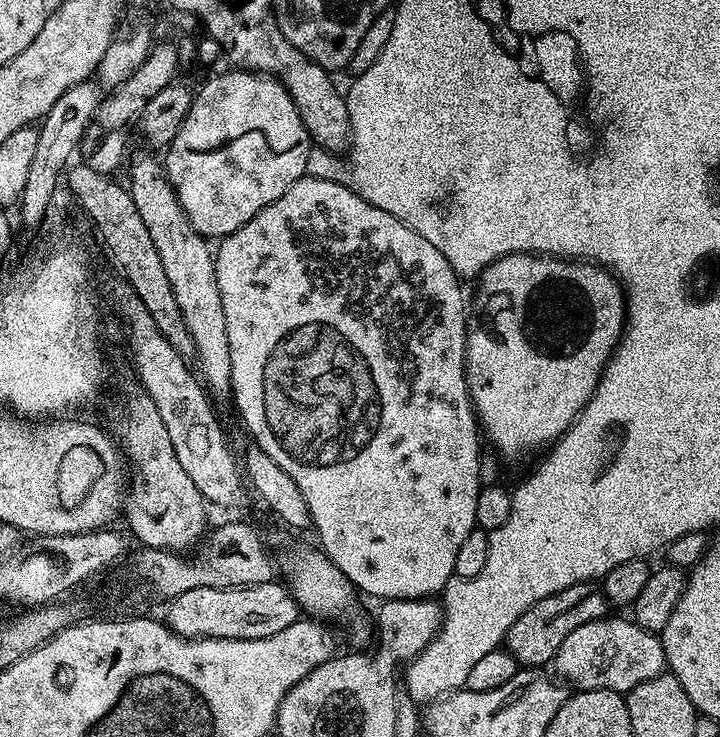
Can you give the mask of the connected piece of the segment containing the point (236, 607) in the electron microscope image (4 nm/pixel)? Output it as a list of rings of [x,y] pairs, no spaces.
[[[276,580],[254,587],[194,587],[169,601],[167,608],[165,623],[188,639],[257,640],[281,633],[300,618],[291,592]]]

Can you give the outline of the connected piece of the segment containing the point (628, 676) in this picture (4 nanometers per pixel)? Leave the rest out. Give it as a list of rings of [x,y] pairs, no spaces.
[[[609,614],[603,620],[591,620],[586,622],[586,626],[578,626],[578,630],[573,630],[566,637],[566,642],[562,642],[554,661],[554,669],[557,672],[555,675],[565,685],[576,690],[605,688],[611,692],[627,694],[634,686],[665,671],[664,647],[659,635],[647,632],[631,618],[619,620],[615,615]]]

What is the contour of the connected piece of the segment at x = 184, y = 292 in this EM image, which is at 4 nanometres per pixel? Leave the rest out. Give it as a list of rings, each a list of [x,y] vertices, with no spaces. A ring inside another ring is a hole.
[[[143,151],[133,158],[132,169],[128,172],[127,183],[134,198],[134,206],[138,206],[138,214],[142,214],[146,230],[150,230],[154,250],[158,250],[158,258],[162,258],[170,286],[174,286],[174,298],[178,300],[178,310],[182,312],[186,330],[190,332],[190,338],[194,338],[194,360],[200,363],[199,379],[213,401],[227,401],[232,395],[230,338],[226,335],[222,294],[218,294],[213,249],[205,237],[196,233],[192,221],[182,210],[168,175],[164,173],[163,163],[157,157],[155,160],[151,151]]]

